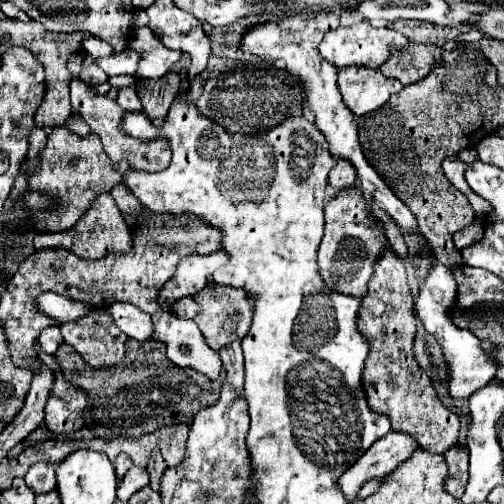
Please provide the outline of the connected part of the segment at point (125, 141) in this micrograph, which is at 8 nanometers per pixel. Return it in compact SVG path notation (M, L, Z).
M74 78L74 82L70 82L70 96L72 96L72 108L86 120L86 124L92 128L92 132L100 136L100 140L104 144L104 152L114 162L128 160L130 168L146 170L146 172L160 172L160 170L166 170L170 166L170 156L172 156L170 146L166 146L166 142L162 142L162 138L158 138L158 140L136 140L132 136L128 136L126 132L122 132L120 130L120 118L124 116L122 106L118 106L116 102L98 94L94 90L94 86L88 86L80 78Z

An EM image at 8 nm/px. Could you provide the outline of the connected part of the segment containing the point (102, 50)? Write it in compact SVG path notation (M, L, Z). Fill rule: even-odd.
M94 36L86 38L82 42L82 48L84 48L84 52L88 52L92 56L112 56L110 44L106 44L106 42L102 42L100 38L94 38Z

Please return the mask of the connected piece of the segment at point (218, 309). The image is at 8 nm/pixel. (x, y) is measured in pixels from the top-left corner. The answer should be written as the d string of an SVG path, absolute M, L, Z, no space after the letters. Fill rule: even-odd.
M208 282L204 290L194 294L194 300L198 304L198 314L194 316L194 322L198 324L202 336L206 338L206 344L220 352L222 348L230 346L234 340L242 340L250 330L250 302L246 302L246 294L242 290L234 290L232 286L218 286L216 282Z

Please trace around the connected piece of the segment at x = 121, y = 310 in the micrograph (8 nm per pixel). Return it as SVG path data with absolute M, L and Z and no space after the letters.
M116 302L116 304L112 304L108 308L108 314L112 316L114 324L128 338L134 338L134 340L150 340L150 334L152 334L150 316L148 314L142 314L142 310L138 310L136 306Z

